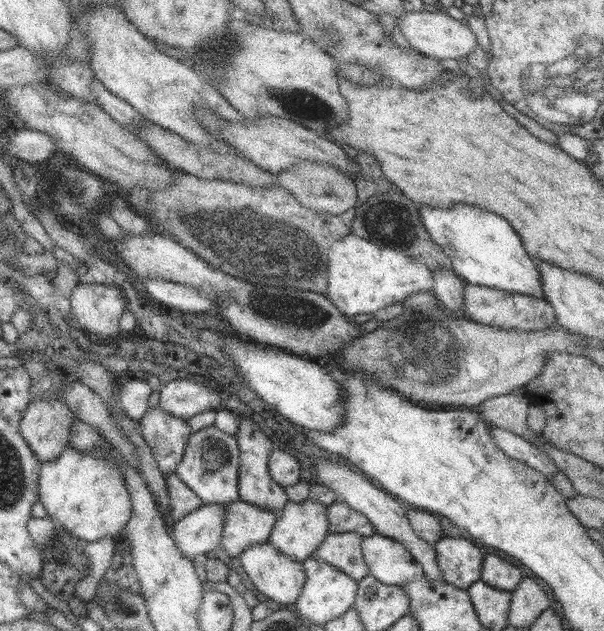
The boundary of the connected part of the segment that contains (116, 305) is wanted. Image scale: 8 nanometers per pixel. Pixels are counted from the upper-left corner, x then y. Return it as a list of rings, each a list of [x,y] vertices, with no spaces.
[[[81,283],[71,296],[73,323],[100,337],[118,337],[119,324],[126,312],[126,298],[119,287]]]

